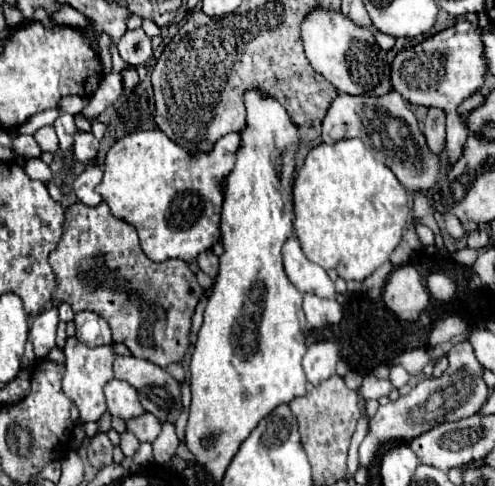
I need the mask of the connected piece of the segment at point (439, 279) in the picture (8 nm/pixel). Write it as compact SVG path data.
M439 273L429 275L427 289L437 303L447 303L455 297L455 283L447 275L439 275Z

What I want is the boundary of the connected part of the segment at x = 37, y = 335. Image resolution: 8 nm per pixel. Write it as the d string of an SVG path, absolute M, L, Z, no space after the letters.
M57 307L45 309L41 311L31 325L31 341L33 341L33 349L37 359L43 359L53 347L55 347L55 333L57 333Z

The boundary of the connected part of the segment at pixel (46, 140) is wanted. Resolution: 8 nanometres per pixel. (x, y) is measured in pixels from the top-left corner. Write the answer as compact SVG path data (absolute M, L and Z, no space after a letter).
M51 125L41 127L33 137L35 137L35 141L39 143L39 147L41 147L43 151L51 151L51 153L55 153L55 151L59 149L57 135L55 135L55 129L53 129Z

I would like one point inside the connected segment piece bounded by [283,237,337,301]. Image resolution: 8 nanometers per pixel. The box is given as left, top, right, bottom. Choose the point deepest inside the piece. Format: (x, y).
(309, 278)

